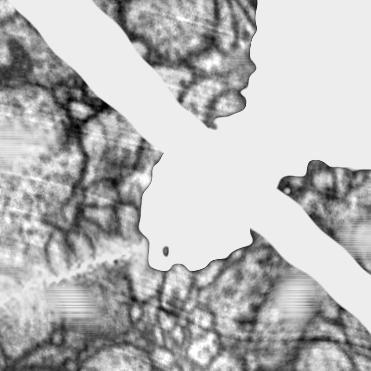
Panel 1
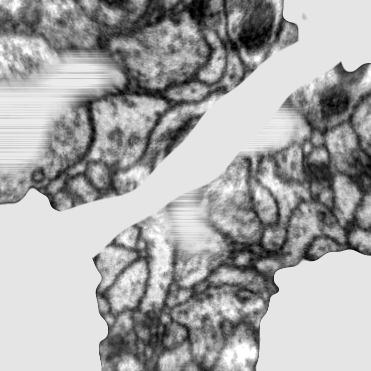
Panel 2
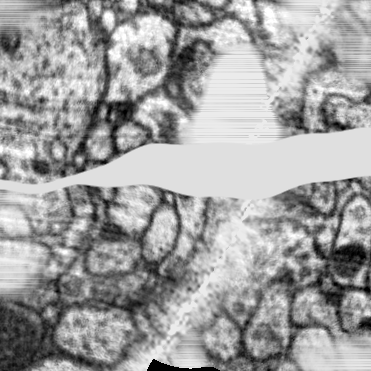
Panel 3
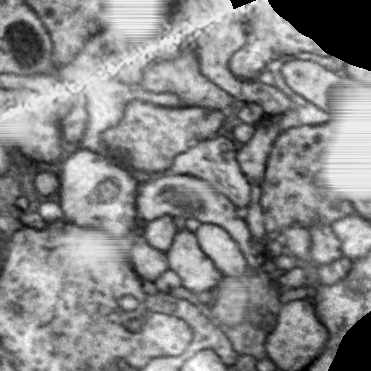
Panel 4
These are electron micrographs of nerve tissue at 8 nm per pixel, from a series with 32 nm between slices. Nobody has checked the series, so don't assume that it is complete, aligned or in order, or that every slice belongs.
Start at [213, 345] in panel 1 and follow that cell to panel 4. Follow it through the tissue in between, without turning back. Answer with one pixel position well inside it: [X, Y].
[325, 247]

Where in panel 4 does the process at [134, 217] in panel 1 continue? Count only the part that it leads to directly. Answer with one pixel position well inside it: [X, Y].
[160, 232]

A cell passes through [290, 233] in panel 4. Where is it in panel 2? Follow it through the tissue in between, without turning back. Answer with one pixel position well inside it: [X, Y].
[174, 334]

